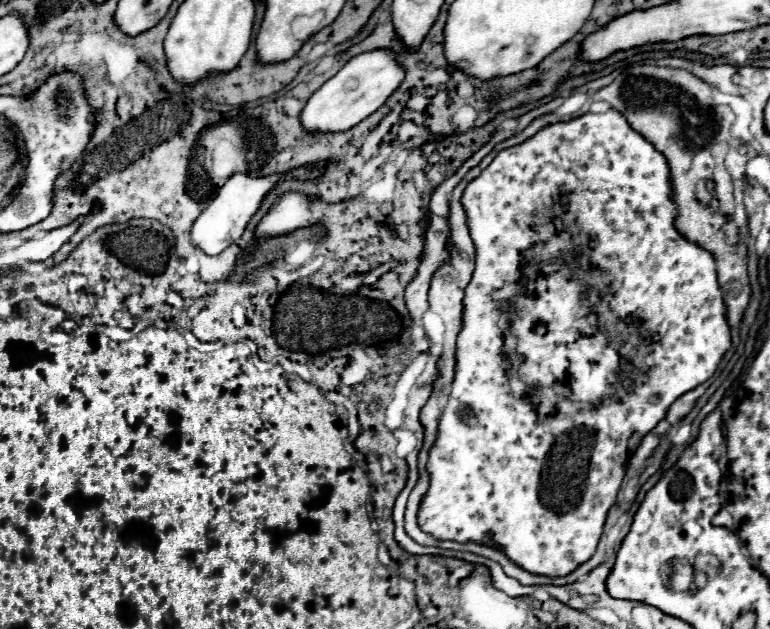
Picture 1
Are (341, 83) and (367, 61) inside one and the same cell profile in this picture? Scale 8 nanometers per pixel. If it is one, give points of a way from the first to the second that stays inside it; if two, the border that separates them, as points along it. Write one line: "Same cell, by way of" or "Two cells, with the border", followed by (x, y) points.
Same cell, by way of (352, 71)

